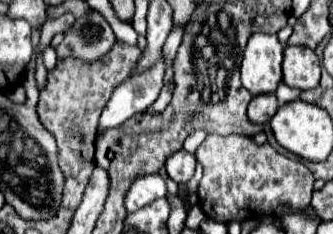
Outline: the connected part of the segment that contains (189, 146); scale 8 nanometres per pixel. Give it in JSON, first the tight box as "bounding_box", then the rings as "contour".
{"bounding_box":[185,129,207,153],"contour":[[[201,129],[194,130],[189,137],[187,137],[187,141],[185,141],[185,149],[187,151],[191,151],[191,153],[195,153],[197,151],[197,147],[205,141],[205,137],[207,137],[207,133],[205,131],[201,131]]]}

